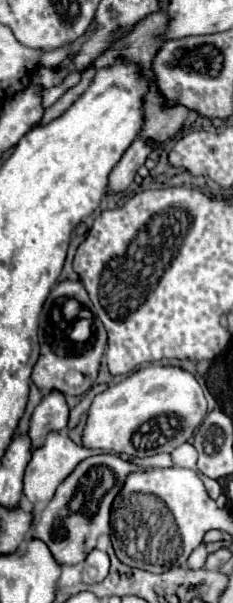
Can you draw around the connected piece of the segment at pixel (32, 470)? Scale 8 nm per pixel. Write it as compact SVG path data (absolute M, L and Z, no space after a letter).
M52 432L44 446L36 448L32 452L32 460L26 468L26 474L24 474L24 496L34 502L36 506L46 506L46 502L50 502L50 498L54 496L58 484L84 460L92 456L92 452L88 448L82 448L82 446L76 446L64 432Z

